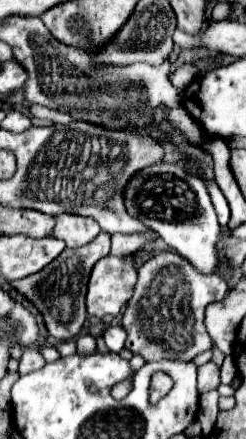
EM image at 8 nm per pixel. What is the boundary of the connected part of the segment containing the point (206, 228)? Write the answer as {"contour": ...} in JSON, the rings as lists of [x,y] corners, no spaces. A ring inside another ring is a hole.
{"contour":[[[160,163],[138,171],[126,187],[126,209],[146,227],[154,229],[168,247],[186,257],[202,275],[224,275],[220,257],[220,223],[204,181],[178,165]]]}

